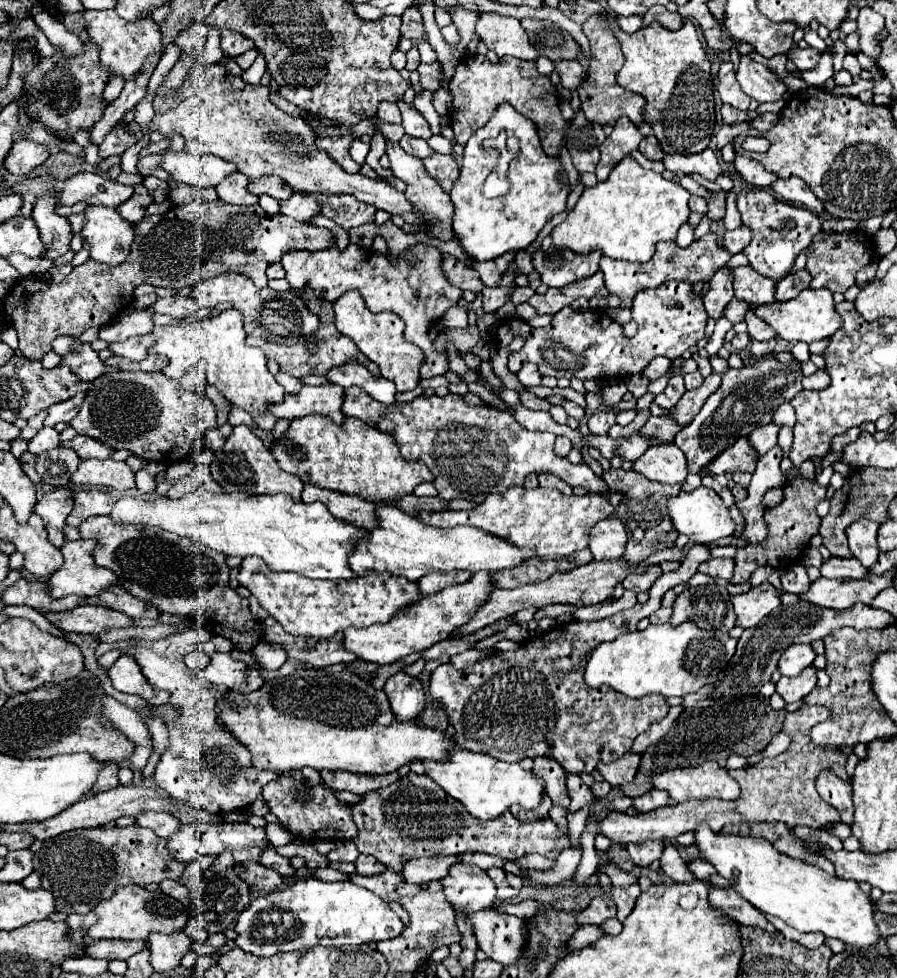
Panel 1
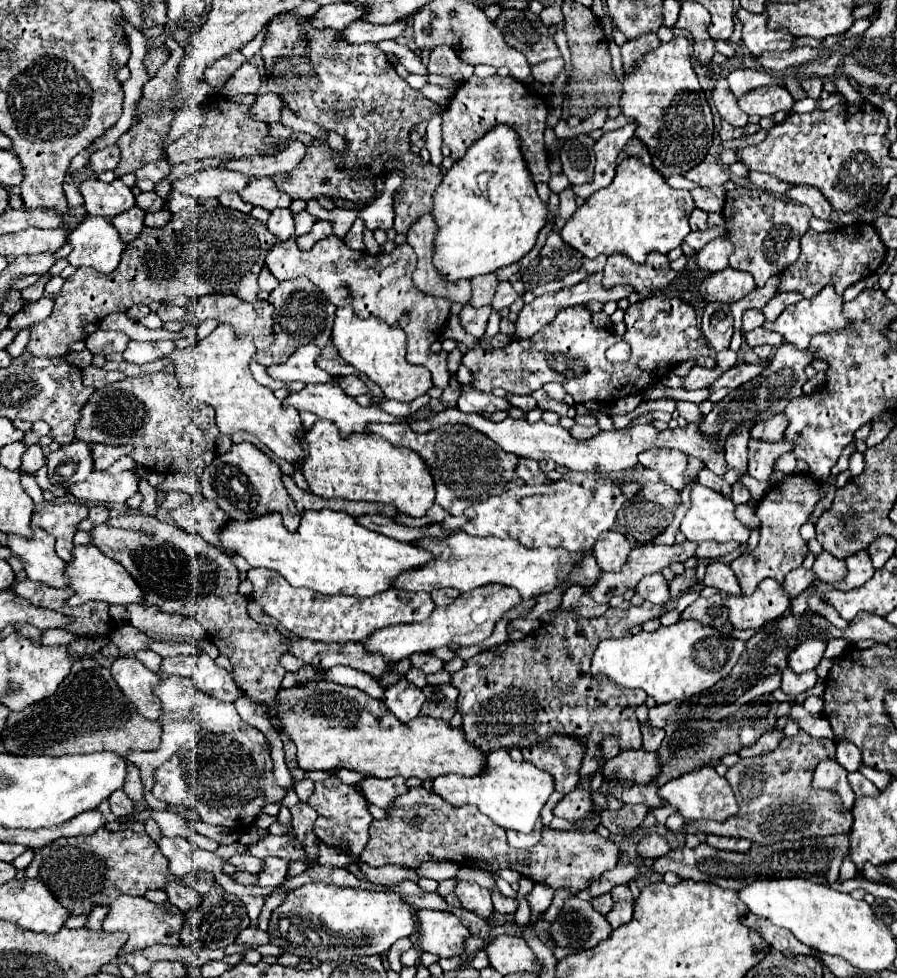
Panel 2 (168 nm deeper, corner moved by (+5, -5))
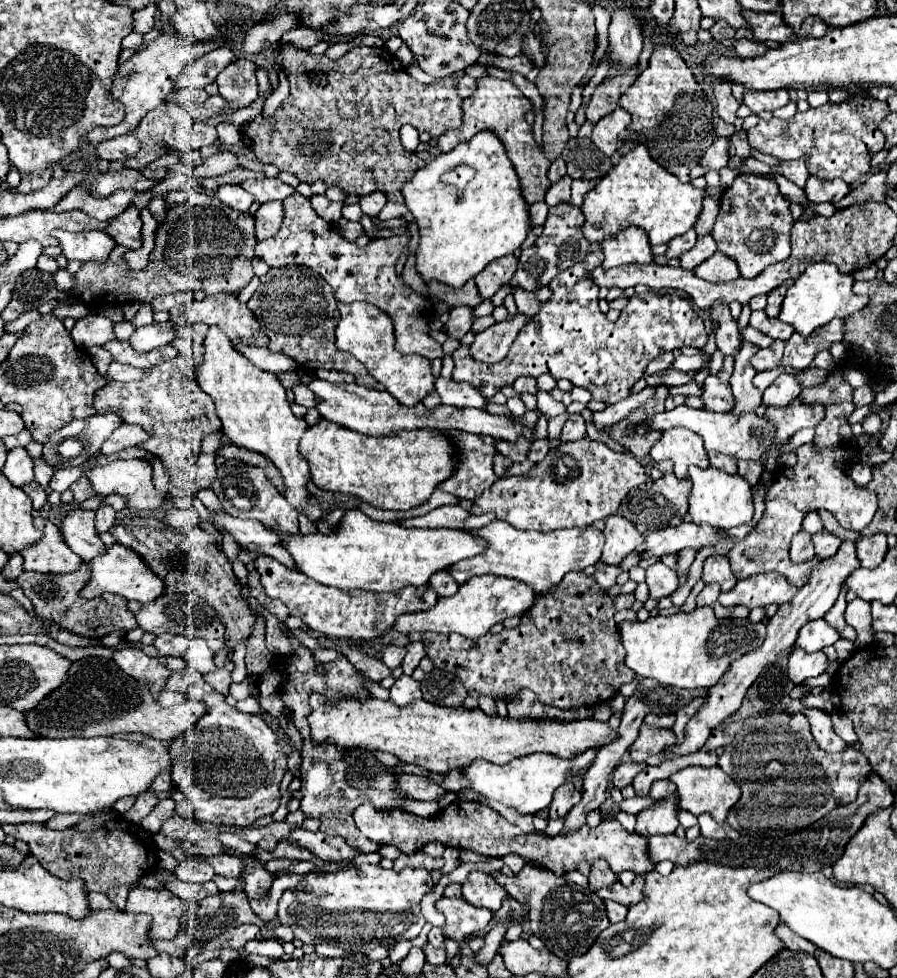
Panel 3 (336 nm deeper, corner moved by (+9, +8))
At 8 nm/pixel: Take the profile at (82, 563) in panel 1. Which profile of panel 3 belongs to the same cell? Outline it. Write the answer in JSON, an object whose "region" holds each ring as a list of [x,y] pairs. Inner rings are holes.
{"region":[[[119,543],[107,547],[103,555],[91,559],[87,565],[89,565],[91,577],[89,577],[87,585],[83,587],[81,597],[87,597],[87,599],[91,597],[93,599],[93,597],[109,591],[109,593],[121,595],[125,599],[135,599],[139,603],[145,603],[145,601],[157,599],[163,593],[163,581],[143,565],[143,561],[137,557],[137,553],[133,553],[131,549],[125,549]]]}

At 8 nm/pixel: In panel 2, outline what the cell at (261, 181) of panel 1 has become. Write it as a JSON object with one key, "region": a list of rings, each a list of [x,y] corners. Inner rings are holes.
{"region":[[[251,178],[251,182],[241,192],[241,198],[253,206],[261,206],[265,210],[275,208],[289,208],[291,198],[289,194],[277,190],[275,182],[271,178]]]}

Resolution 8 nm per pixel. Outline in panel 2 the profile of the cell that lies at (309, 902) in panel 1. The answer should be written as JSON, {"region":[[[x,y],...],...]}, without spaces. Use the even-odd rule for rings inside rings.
{"region":[[[305,884],[287,894],[285,902],[275,908],[271,922],[269,922],[269,936],[271,942],[281,946],[285,952],[295,956],[307,956],[323,960],[343,960],[351,956],[379,956],[385,954],[393,942],[399,938],[409,938],[417,932],[417,918],[415,910],[405,902],[405,898],[391,890],[363,890],[363,888],[341,888],[333,884]]]}

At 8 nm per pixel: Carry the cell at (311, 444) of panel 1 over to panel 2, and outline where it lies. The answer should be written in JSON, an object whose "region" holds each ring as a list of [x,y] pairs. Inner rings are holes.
{"region":[[[317,420],[303,436],[303,448],[309,452],[301,464],[313,494],[321,498],[345,498],[391,504],[399,512],[419,518],[435,502],[435,482],[425,460],[409,448],[397,448],[381,436],[365,434],[341,438],[337,426]]]}

